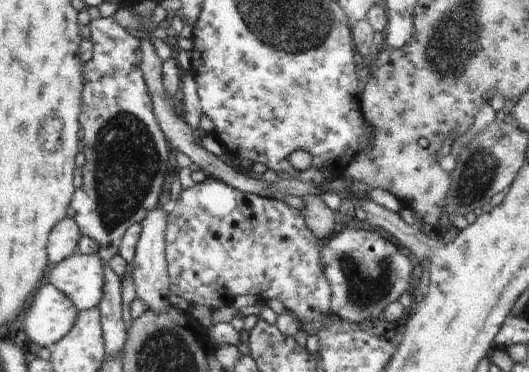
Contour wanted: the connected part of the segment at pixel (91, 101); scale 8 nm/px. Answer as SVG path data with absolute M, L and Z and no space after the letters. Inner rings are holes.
M94 16L89 24L90 42L92 42L92 60L82 66L82 100L80 100L80 116L78 122L84 132L84 156L86 162L82 166L84 182L73 193L66 217L73 222L81 236L88 236L98 242L97 256L104 262L104 296L97 308L100 312L100 326L104 340L105 356L114 356L123 352L127 340L127 330L122 319L121 278L115 274L108 260L112 260L122 241L122 236L132 224L142 223L148 212L158 204L166 178L169 143L166 141L164 130L160 128L154 114L154 106L147 85L140 70L140 39L132 36L126 28L122 28L114 18Z

